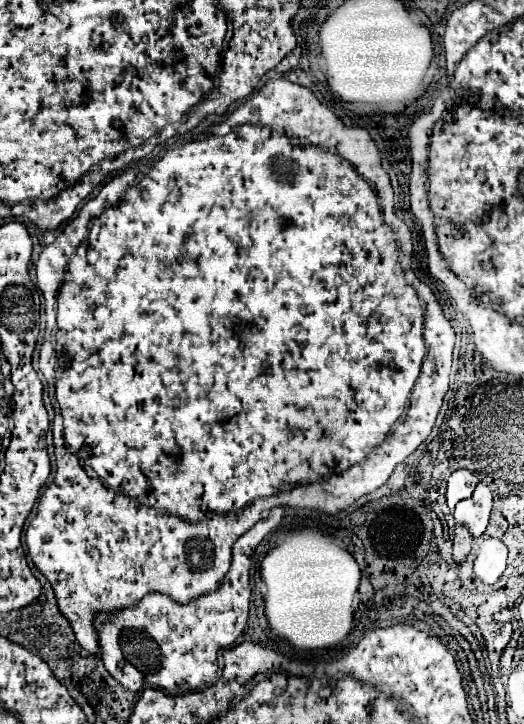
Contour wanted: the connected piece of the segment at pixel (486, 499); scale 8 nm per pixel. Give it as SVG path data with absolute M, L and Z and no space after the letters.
M478 482L474 494L454 508L454 520L468 528L472 538L480 538L488 526L492 510L492 492L484 482Z

